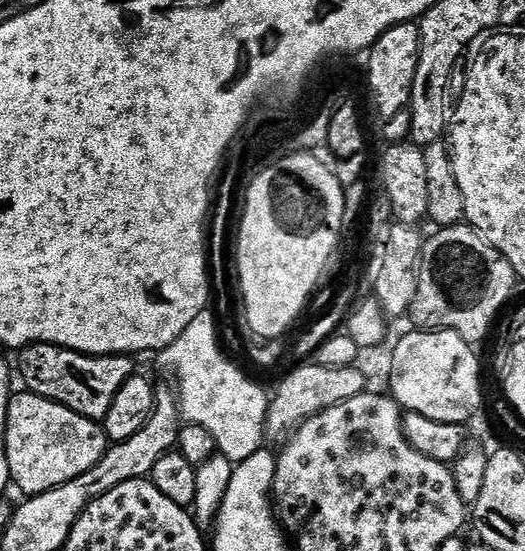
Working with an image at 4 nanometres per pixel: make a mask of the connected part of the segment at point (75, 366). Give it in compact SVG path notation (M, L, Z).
M27 345L25 349L17 354L16 373L22 376L22 381L29 392L40 395L49 401L60 403L76 415L84 415L88 419L102 423L108 415L108 407L112 407L112 399L116 399L116 391L128 383L130 377L135 376L135 358L130 355L119 355L117 357L89 357L87 353L77 353L71 349L62 349L59 345Z

